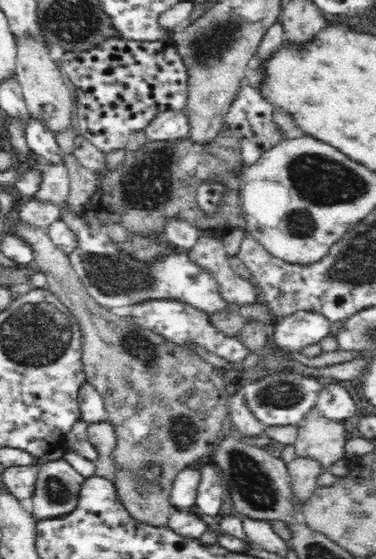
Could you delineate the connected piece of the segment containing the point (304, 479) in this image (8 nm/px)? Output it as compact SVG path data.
M297 457L286 465L288 466L296 498L300 502L307 500L317 486L317 476L325 472L325 466L321 461L311 457Z

